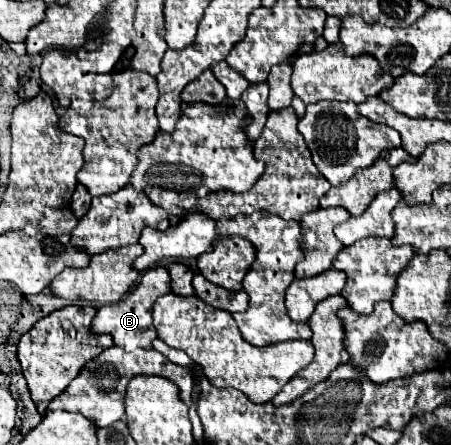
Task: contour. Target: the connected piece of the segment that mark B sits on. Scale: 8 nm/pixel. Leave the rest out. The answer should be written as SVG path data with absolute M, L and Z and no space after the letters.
M154 267L148 269L142 277L142 281L138 283L138 287L134 291L130 291L126 297L122 297L122 301L114 303L114 305L104 305L96 311L96 317L92 319L92 333L94 335L110 335L114 339L114 345L124 347L126 351L134 351L134 349L152 349L152 341L156 339L156 329L150 327L150 307L154 305L154 301L160 295L170 293L170 277L166 273L166 269L162 267Z

